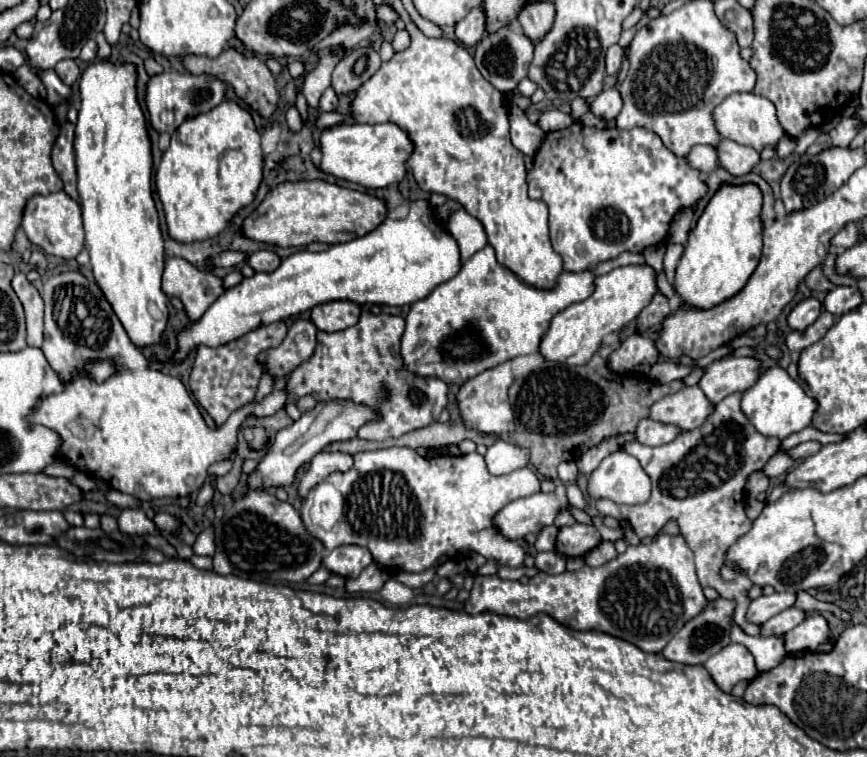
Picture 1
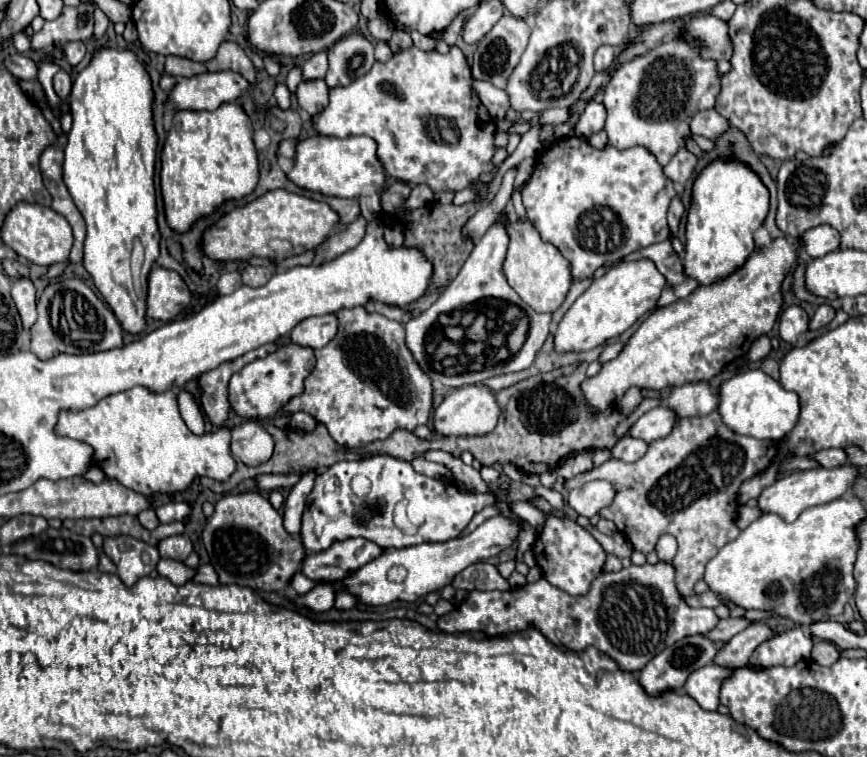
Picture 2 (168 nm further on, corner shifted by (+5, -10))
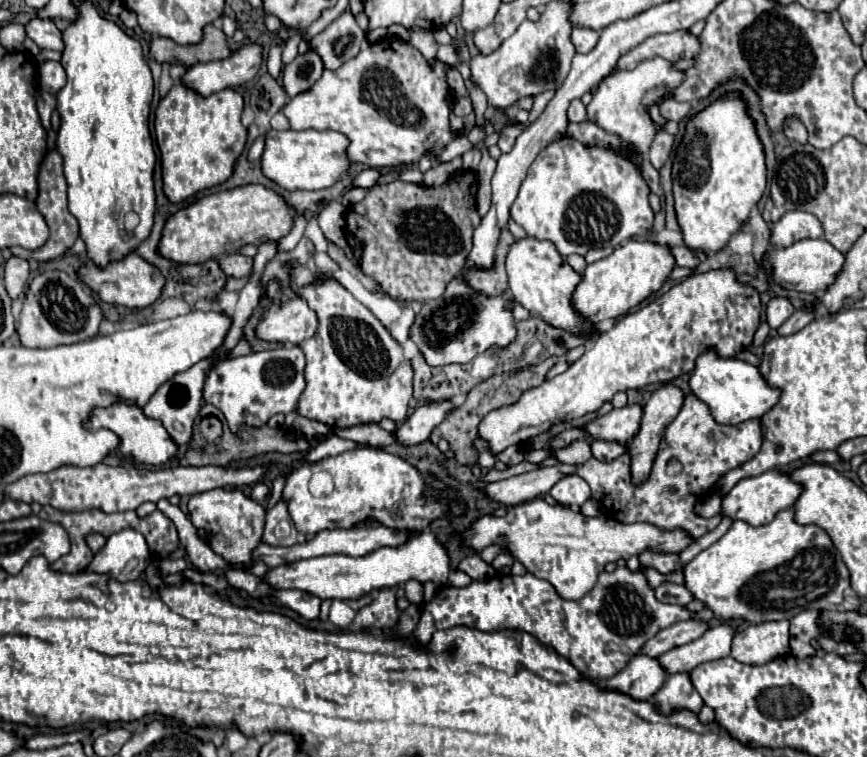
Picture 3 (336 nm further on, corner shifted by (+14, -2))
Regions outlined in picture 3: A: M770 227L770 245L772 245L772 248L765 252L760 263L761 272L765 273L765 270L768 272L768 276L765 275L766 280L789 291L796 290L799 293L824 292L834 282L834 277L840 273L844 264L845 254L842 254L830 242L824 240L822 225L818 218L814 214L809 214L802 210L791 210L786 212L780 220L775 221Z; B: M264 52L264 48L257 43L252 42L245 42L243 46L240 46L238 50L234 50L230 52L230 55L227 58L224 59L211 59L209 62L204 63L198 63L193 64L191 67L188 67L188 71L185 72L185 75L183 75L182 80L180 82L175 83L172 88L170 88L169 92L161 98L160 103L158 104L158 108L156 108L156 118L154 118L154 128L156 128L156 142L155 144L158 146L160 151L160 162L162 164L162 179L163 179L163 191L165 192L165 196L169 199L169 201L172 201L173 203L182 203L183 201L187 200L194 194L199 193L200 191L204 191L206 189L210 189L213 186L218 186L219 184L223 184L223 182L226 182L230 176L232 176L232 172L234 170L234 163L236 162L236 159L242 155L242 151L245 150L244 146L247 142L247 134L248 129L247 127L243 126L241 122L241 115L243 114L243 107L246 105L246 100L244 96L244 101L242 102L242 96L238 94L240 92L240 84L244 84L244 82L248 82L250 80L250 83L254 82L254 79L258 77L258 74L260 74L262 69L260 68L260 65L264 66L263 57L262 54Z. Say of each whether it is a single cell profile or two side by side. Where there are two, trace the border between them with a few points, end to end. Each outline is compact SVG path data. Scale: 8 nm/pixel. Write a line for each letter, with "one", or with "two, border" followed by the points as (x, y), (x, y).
A: two, border (822, 237), (797, 239), (788, 245), (772, 247)
B: two, border (180, 81), (204, 96), (223, 87), (238, 88)

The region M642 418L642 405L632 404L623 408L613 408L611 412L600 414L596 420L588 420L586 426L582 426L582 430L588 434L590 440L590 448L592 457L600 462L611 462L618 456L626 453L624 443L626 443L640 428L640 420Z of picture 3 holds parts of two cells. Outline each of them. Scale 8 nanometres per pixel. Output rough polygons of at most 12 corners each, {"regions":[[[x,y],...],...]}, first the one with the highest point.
{"regions":[[[642,405],[588,420],[590,441],[624,444],[640,428]],[[590,441],[592,457],[611,462],[626,453],[618,442]]]}

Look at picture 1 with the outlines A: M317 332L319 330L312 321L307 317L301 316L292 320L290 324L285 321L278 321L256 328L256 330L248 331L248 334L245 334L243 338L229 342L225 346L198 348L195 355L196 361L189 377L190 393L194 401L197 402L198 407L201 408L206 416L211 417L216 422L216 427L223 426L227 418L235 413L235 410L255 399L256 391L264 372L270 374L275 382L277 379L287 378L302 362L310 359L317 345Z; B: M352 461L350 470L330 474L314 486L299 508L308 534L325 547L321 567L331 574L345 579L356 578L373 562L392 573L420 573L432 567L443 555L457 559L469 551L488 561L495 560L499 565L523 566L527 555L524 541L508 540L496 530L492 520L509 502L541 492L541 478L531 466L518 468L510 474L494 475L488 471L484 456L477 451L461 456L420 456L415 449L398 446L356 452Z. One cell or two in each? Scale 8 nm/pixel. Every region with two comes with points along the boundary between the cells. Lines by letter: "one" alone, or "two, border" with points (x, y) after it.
A: two, border (288, 324), (283, 340), (271, 348), (264, 349), (255, 358), (255, 361), (264, 371)
B: two, border (326, 552), (338, 545), (358, 544), (363, 545), (370, 552), (373, 561)

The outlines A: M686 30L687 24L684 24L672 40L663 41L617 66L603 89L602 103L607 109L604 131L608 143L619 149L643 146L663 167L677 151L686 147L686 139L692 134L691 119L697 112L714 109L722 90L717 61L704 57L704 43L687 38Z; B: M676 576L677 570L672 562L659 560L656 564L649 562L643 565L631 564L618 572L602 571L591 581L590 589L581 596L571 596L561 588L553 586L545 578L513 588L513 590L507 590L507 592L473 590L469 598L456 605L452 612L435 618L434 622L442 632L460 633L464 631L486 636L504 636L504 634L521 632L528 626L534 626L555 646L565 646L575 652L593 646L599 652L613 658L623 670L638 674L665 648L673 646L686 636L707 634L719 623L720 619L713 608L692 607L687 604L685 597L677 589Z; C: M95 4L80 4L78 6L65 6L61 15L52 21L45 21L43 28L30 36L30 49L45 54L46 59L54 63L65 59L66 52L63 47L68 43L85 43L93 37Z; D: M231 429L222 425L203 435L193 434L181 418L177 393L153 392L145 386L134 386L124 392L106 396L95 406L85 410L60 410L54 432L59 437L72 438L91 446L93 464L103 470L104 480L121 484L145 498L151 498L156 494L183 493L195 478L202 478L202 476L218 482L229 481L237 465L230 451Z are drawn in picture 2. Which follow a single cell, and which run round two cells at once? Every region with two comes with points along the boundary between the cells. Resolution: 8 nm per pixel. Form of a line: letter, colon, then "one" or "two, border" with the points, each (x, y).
A: one
B: one
C: one
D: one

